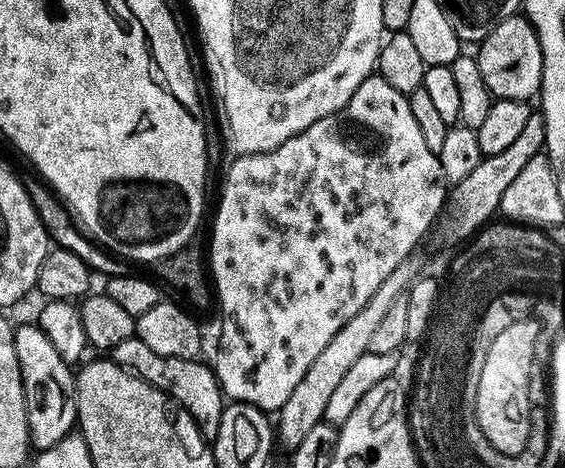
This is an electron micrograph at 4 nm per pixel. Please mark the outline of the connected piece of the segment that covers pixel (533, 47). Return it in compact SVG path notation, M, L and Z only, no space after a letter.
M524 16L503 19L493 27L493 31L482 40L475 57L479 72L483 72L483 81L492 92L494 99L510 98L511 100L533 100L538 97L543 72L542 56L539 52L539 40L533 25Z

